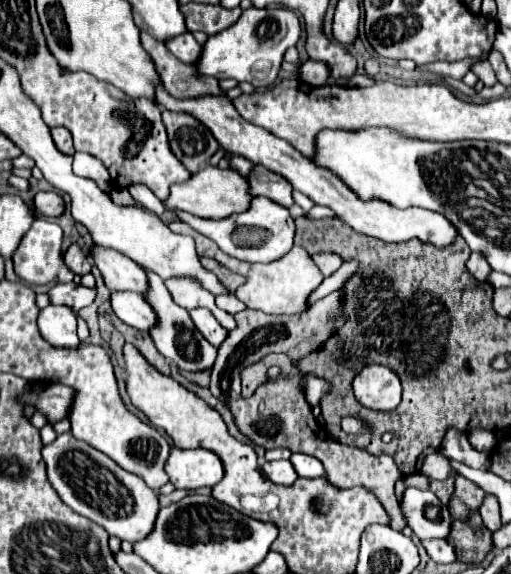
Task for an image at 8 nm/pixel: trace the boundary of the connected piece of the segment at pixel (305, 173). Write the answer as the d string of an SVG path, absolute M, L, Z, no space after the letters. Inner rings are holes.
M158 87L156 103L164 109L192 113L196 119L200 119L214 133L220 147L224 147L228 153L242 155L242 157L250 159L254 165L264 165L266 169L280 173L282 177L286 177L292 183L292 187L296 191L308 195L316 205L330 207L352 229L356 229L364 235L370 235L370 237L376 237L376 239L382 239L388 243L400 243L400 241L408 241L412 237L418 237L420 241L428 241L438 247L452 243L454 237L458 235L454 225L440 213L420 209L420 207L396 209L394 205L388 205L386 201L376 201L376 197L370 201L360 201L360 197L356 197L356 193L352 193L348 189L348 185L344 185L344 181L340 181L340 177L334 177L334 173L328 173L328 169L320 169L318 165L312 165L312 159L304 157L290 143L278 139L276 135L268 133L266 129L260 129L258 125L244 121L240 117L240 113L236 113L236 107L232 105L232 101L228 97L198 97L198 99L182 99L180 101L180 99L170 97L164 91L164 87Z

